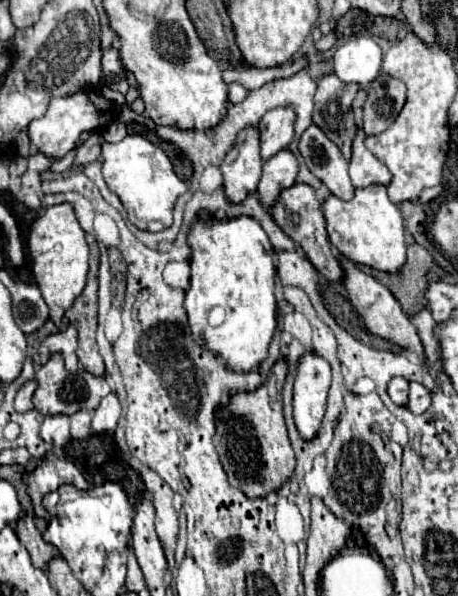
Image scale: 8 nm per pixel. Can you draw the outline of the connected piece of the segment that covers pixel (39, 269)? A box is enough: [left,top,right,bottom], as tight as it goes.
[27,204,89,326]

